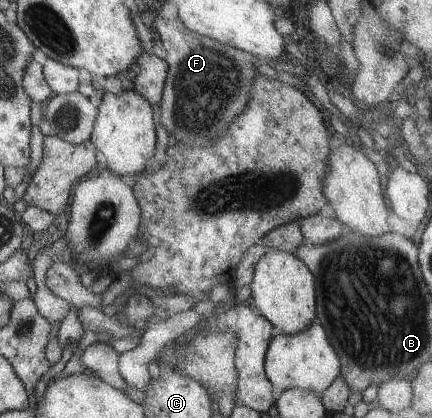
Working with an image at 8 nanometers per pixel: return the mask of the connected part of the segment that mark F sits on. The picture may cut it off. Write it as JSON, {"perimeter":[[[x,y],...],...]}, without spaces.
{"perimeter":[[[160,16],[153,23],[167,51],[165,60],[169,67],[160,104],[159,126],[167,137],[191,148],[211,146],[214,139],[220,139],[226,133],[236,115],[246,109],[256,79],[254,61],[261,60],[251,53],[188,30],[178,16],[175,19]]]}

